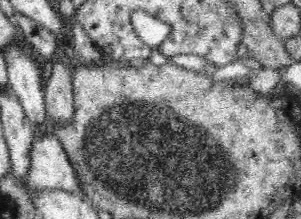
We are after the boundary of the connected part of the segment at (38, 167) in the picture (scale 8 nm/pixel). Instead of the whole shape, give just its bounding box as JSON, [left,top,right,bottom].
[28,129,82,195]

